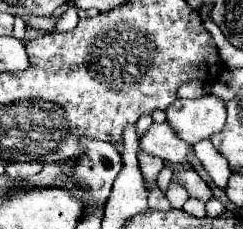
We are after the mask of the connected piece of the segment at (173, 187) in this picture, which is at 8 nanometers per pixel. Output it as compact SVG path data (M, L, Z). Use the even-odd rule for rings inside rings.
M170 182L166 191L166 198L170 200L170 204L172 204L174 208L182 208L184 202L190 198L190 194L184 190L183 186L178 186L178 183Z

